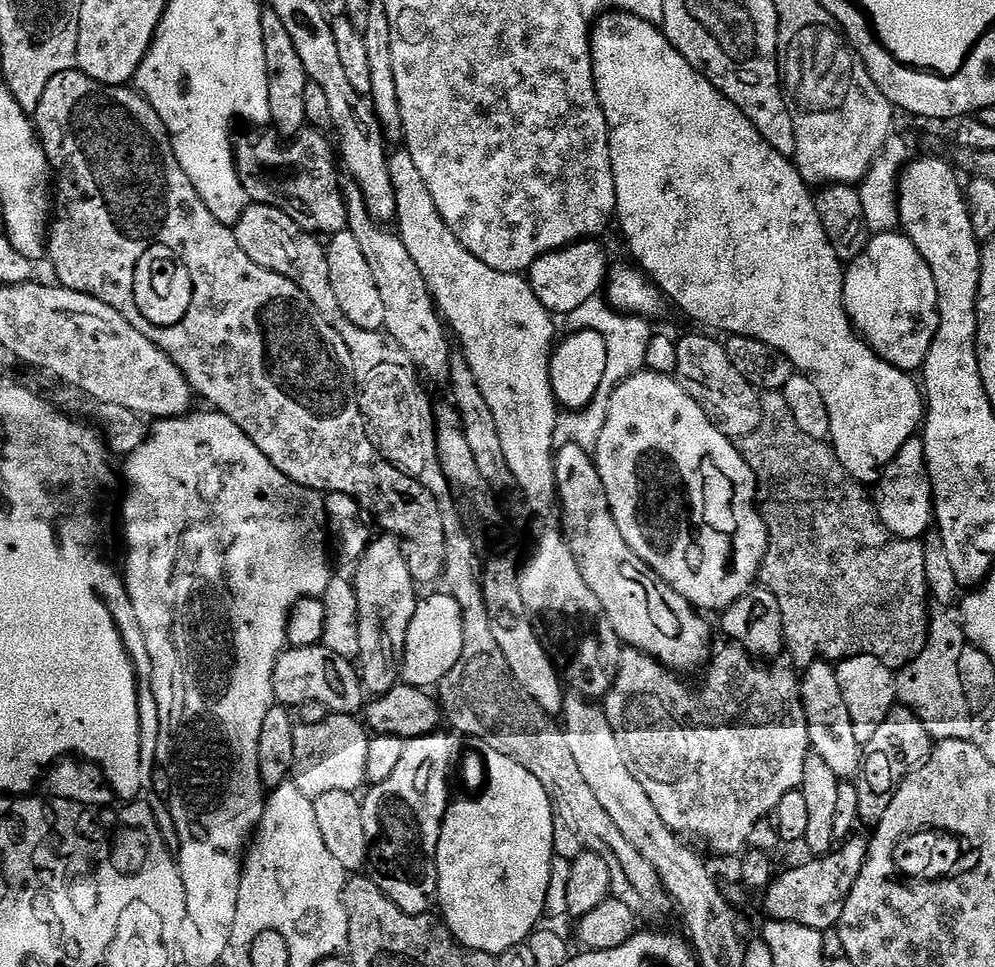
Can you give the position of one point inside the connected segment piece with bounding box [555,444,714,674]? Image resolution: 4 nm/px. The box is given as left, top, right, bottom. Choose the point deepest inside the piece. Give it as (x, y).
(647, 614)

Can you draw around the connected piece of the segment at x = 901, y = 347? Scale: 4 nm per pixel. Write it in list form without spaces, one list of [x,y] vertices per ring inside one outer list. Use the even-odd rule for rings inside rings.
[[[903,231],[877,232],[858,258],[847,265],[844,274],[844,308],[857,333],[881,356],[903,372],[912,374],[923,369],[938,330],[938,286],[934,286],[934,274],[922,254],[910,242]]]

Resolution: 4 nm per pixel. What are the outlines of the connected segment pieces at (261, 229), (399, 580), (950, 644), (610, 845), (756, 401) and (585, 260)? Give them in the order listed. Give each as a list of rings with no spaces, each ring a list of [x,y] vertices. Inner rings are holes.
[[[249,203],[248,209],[244,211],[242,218],[234,226],[234,231],[238,246],[242,246],[242,250],[246,250],[246,258],[250,258],[250,262],[258,262],[258,266],[262,266],[274,274],[282,274],[290,282],[299,286],[302,294],[306,294],[306,298],[310,298],[310,302],[314,302],[318,314],[327,316],[332,327],[338,330],[338,334],[346,342],[346,350],[350,350],[350,362],[356,375],[360,413],[364,415],[365,425],[370,429],[376,447],[395,464],[398,471],[414,478],[414,482],[418,482],[418,486],[425,488],[432,496],[444,498],[444,495],[449,495],[448,479],[438,458],[437,413],[434,408],[432,412],[430,401],[416,400],[416,395],[420,392],[421,380],[418,369],[410,356],[406,354],[406,350],[402,350],[402,346],[398,346],[398,342],[392,339],[387,332],[362,330],[358,326],[354,326],[354,322],[350,322],[346,318],[346,314],[342,314],[342,306],[338,306],[338,298],[335,297],[334,286],[330,282],[330,266],[325,245],[313,233],[303,232],[282,210],[269,208],[267,204]]]
[[[380,534],[369,544],[355,565],[358,598],[358,671],[360,682],[369,697],[381,697],[401,683],[401,660],[404,657],[407,631],[414,618],[418,585],[410,578],[400,540]]]
[[[948,610],[933,611],[928,622],[928,641],[922,654],[918,654],[918,658],[914,658],[907,666],[899,669],[895,677],[899,703],[910,709],[924,723],[929,737],[936,742],[970,740],[970,706],[966,706],[966,694],[962,694],[962,682],[958,678],[958,658],[962,658],[965,646],[966,637],[959,619]]]
[[[445,507],[444,514],[444,537],[446,538],[446,566],[444,567],[443,583],[448,583],[446,592],[453,596],[458,606],[461,607],[462,630],[462,654],[454,668],[446,674],[443,681],[438,685],[438,700],[442,705],[443,715],[461,732],[464,736],[473,736],[476,740],[481,740],[481,745],[498,750],[498,754],[506,754],[514,762],[526,766],[538,782],[542,782],[542,790],[552,803],[552,815],[556,817],[556,829],[554,830],[554,846],[556,855],[570,861],[576,860],[582,854],[593,852],[606,862],[612,875],[611,895],[615,899],[626,902],[630,910],[641,921],[660,920],[663,916],[673,915],[674,905],[672,897],[664,888],[664,884],[658,878],[658,870],[626,842],[622,830],[610,822],[610,814],[602,810],[598,798],[594,798],[590,786],[586,786],[586,778],[578,770],[578,765],[574,762],[574,757],[570,751],[570,746],[566,742],[566,734],[563,727],[553,717],[549,716],[520,689],[514,674],[510,674],[510,666],[506,666],[506,657],[502,650],[498,650],[498,642],[494,639],[494,634],[490,630],[490,618],[487,616],[486,604],[483,600],[482,585],[480,585],[480,575],[478,573],[478,555],[476,552],[475,535],[464,525],[464,520],[454,509]]]
[[[711,335],[684,336],[675,341],[677,346],[677,368],[674,379],[677,384],[702,406],[706,418],[723,436],[740,442],[744,437],[754,434],[762,422],[761,393],[734,370],[734,362],[730,362],[730,354],[726,354],[724,344]]]
[[[595,239],[578,240],[575,244],[567,244],[556,252],[546,254],[533,262],[526,273],[526,279],[531,284],[538,302],[546,306],[553,314],[567,314],[578,310],[582,302],[597,295],[605,287],[610,259],[604,253],[604,248]]]

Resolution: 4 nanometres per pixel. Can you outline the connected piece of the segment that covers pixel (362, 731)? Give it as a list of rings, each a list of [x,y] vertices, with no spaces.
[[[328,714],[325,717],[317,724],[297,723],[293,730],[294,760],[290,776],[305,798],[334,791],[355,793],[366,784],[366,754],[370,741],[368,728],[355,715]]]

